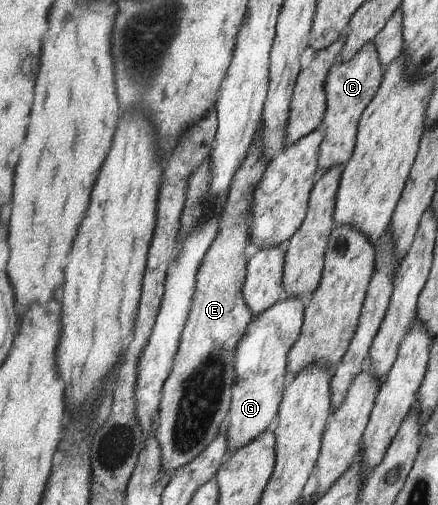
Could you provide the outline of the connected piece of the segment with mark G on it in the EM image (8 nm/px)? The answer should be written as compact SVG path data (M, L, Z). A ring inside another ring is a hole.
M283 296L270 309L253 316L246 326L246 333L234 354L235 379L230 391L230 411L224 425L228 454L263 433L277 414L277 406L288 383L287 354L299 337L304 306L304 299Z

